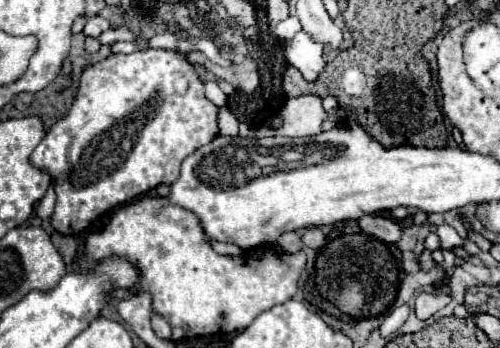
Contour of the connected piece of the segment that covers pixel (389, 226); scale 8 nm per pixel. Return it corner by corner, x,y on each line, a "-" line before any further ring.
365,214
363,218
359,218
359,226
365,234
375,236
387,244
397,244
403,234
403,228
395,220
377,214

